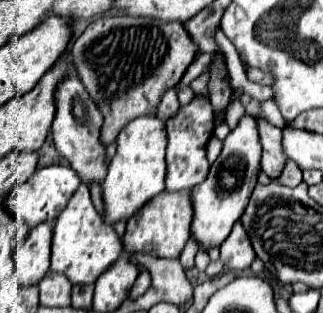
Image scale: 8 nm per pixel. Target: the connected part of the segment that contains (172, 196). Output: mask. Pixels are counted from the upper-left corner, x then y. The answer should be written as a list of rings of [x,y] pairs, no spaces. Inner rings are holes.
[[[163,190],[159,196],[151,198],[131,220],[127,222],[127,232],[123,236],[123,246],[127,254],[151,254],[157,258],[179,258],[185,242],[191,236],[191,220],[193,220],[193,202],[191,190],[167,192]]]

